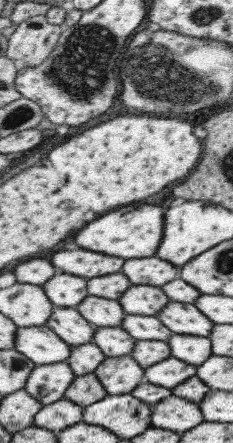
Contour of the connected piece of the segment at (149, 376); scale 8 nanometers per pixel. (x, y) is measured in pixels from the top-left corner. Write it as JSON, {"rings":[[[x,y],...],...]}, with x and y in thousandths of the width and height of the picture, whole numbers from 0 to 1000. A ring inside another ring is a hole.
{"rings":[[[717,806],[717,810],[648,824],[639,833],[622,833],[614,847],[614,860],[708,878],[734,878],[734,874],[768,869],[777,860],[794,860],[803,851],[828,851],[837,828],[794,824],[794,819],[777,819],[777,815],[742,810],[742,806]]]}

